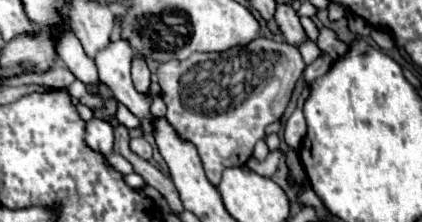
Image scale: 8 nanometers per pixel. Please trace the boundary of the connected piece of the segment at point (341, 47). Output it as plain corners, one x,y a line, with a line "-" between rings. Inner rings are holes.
322,27
322,29
320,29
320,41
318,41
318,45
320,45
320,49
326,51
334,61
338,61
338,59
340,59
342,55
346,55
346,51
348,51
348,43
342,41
342,39
336,35
336,31
332,31
332,29
328,29
328,27

